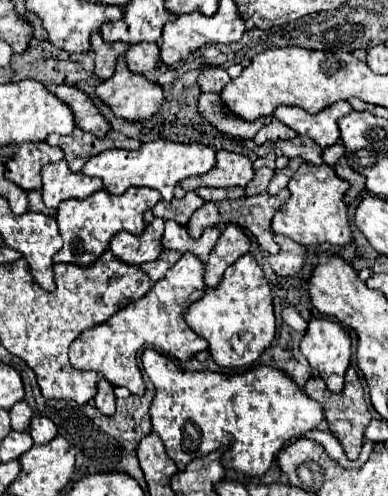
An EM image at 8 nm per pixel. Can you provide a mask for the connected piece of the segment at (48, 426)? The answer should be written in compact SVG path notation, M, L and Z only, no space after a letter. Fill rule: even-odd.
M35 416L31 420L29 434L31 434L31 438L33 438L35 444L47 444L47 442L51 442L55 438L57 428L55 428L55 424L53 424L51 418L47 418L47 416Z

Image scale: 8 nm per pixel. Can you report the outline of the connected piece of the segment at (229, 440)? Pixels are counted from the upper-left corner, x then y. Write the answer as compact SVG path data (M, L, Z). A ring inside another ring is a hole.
M147 348L141 358L155 386L155 398L149 410L153 430L161 436L169 458L179 470L195 456L223 446L225 468L249 476L263 476L283 446L315 430L323 420L321 404L311 400L283 370L257 366L243 374L189 372L153 348Z

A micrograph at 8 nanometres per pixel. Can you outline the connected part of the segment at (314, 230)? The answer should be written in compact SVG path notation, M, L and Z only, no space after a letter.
M303 162L303 166L293 174L289 180L289 200L281 210L273 216L271 228L275 234L283 234L293 238L295 242L303 246L319 246L319 244L335 244L343 246L351 242L351 230L347 220L347 206L343 202L343 194L349 190L349 182L341 180L335 170L327 164L309 164Z

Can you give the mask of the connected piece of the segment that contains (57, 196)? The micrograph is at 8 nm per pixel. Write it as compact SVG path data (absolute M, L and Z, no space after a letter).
M65 160L45 166L41 170L41 178L43 178L41 194L47 208L57 208L61 200L85 198L103 188L101 180L89 178L83 172L71 172Z

